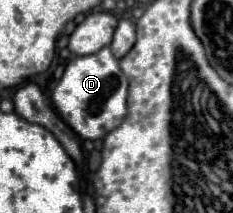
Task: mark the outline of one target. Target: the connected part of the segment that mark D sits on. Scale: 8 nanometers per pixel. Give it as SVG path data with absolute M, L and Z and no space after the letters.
M109 48L89 56L75 56L67 62L67 68L59 84L51 92L51 100L61 118L81 136L99 140L121 124L127 116L127 78L119 68L119 62Z

